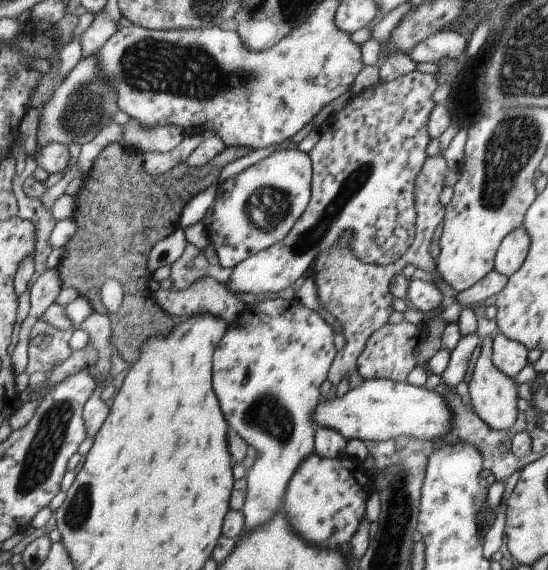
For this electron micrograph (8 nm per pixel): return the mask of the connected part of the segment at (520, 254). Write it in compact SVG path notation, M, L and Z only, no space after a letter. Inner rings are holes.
M523 225L510 232L496 252L495 270L508 277L516 273L525 262L530 244L530 236Z

